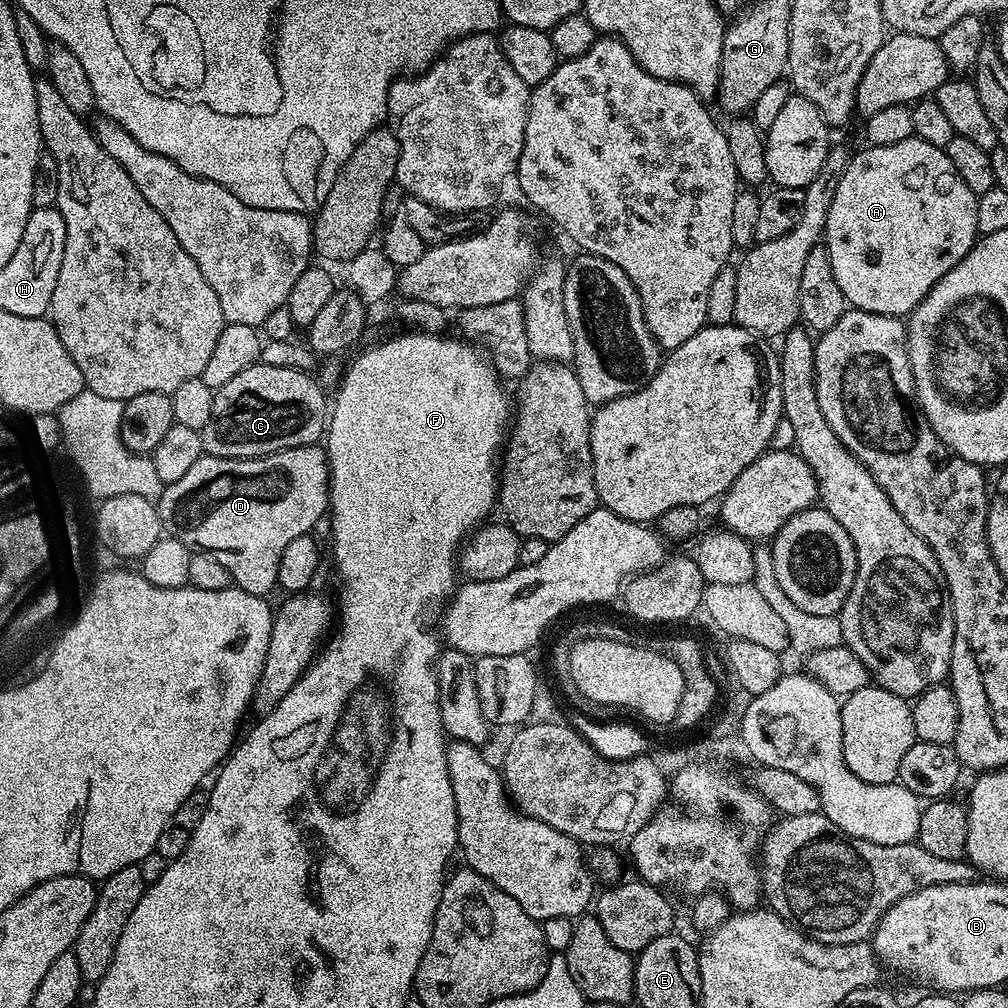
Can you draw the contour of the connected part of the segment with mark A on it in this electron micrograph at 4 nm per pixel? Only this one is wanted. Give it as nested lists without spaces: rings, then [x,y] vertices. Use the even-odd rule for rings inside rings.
[[[916,135],[906,142],[894,142],[894,146],[878,146],[877,148],[865,147],[865,152],[860,152],[849,159],[846,170],[840,175],[838,190],[834,190],[834,202],[830,202],[830,214],[826,218],[824,235],[822,237],[823,247],[828,250],[830,258],[830,270],[834,270],[834,282],[838,282],[838,290],[842,290],[845,301],[851,307],[863,312],[874,314],[886,314],[887,316],[898,316],[907,318],[912,311],[930,294],[930,290],[942,279],[947,272],[954,270],[962,258],[976,245],[978,239],[978,199],[975,192],[958,178],[958,170],[954,170],[954,162],[950,162],[947,151],[938,146],[930,146],[930,142],[920,140]]]

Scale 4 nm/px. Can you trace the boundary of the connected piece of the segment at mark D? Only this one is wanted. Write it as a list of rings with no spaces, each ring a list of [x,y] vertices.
[[[315,443],[298,446],[297,448],[287,448],[281,452],[271,452],[268,456],[241,458],[239,456],[210,456],[205,454],[198,458],[198,462],[194,462],[194,466],[190,466],[190,470],[186,470],[186,474],[182,474],[182,478],[178,478],[178,482],[165,487],[158,501],[158,511],[161,525],[171,535],[177,536],[187,548],[191,548],[197,552],[214,554],[214,558],[218,558],[218,562],[222,562],[222,566],[226,566],[226,570],[230,570],[232,582],[235,587],[241,588],[242,591],[249,592],[255,596],[267,597],[269,595],[268,591],[271,588],[275,589],[277,587],[278,562],[282,562],[282,553],[286,551],[286,546],[290,546],[290,542],[294,542],[294,538],[302,538],[303,536],[309,535],[313,531],[312,527],[323,516],[325,519],[326,513],[329,511],[327,451],[319,443]]]

